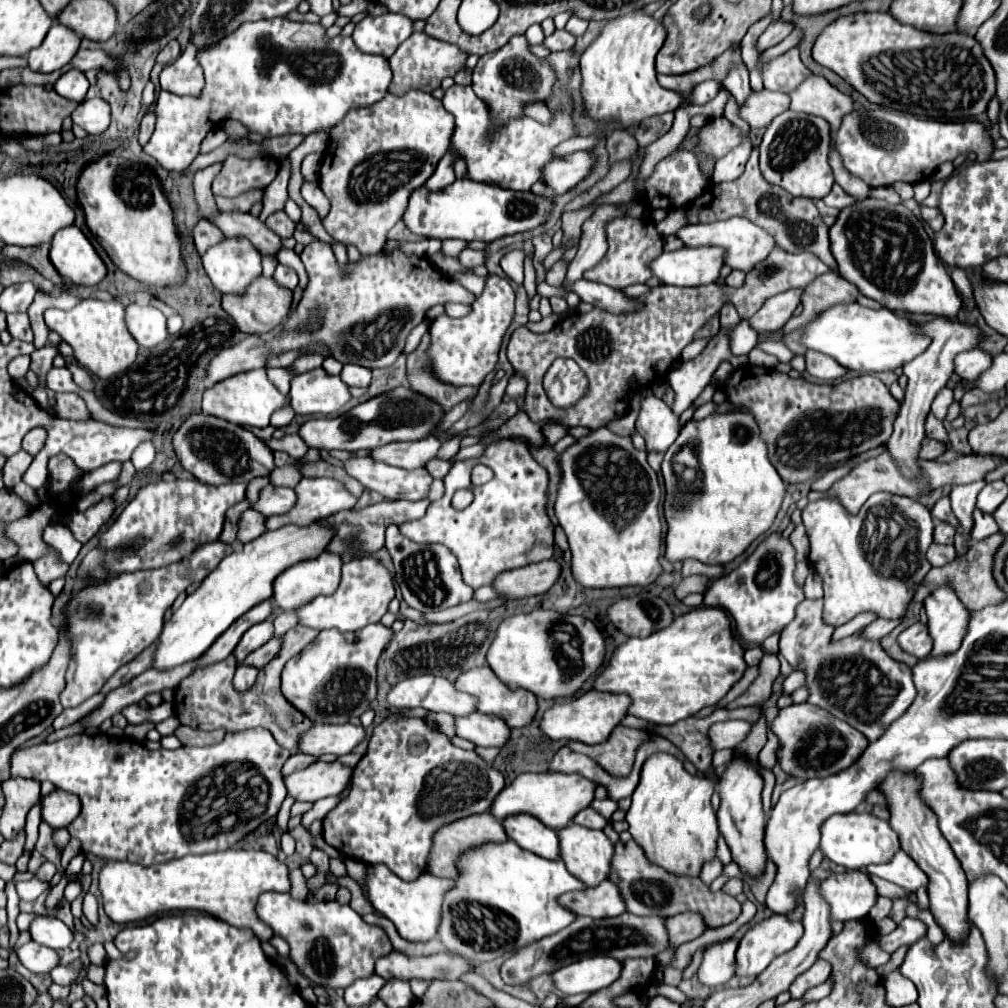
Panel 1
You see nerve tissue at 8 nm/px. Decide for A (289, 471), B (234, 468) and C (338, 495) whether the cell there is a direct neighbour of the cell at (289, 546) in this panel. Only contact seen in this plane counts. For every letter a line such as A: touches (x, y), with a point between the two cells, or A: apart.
A: apart
B: apart
C: touches (297, 524)

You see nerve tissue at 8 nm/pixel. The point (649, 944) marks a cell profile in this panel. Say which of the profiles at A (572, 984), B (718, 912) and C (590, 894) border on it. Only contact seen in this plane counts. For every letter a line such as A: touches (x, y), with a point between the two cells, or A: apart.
A: touches (586, 958)
B: touches (645, 915)
C: touches (603, 917)

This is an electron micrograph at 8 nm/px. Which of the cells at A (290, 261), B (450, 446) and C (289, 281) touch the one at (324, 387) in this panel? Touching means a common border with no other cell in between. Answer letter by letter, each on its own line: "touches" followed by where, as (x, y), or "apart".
A: apart
B: apart
C: apart

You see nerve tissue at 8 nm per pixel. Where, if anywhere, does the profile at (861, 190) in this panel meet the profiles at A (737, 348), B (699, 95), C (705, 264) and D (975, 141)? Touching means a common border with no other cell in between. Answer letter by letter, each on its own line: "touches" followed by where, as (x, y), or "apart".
A: apart
B: apart
C: apart
D: touches (847, 169)

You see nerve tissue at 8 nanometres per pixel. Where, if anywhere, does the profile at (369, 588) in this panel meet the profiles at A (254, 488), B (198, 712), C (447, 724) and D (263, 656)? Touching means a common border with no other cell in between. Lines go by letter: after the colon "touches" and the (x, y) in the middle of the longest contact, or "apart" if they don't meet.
A: apart
B: touches (309, 626)
C: apart
D: apart

